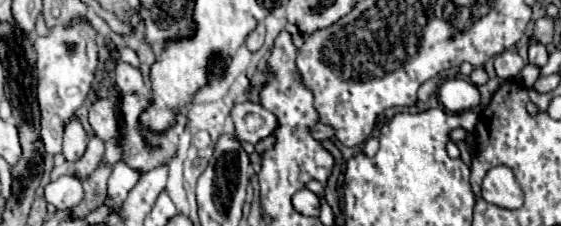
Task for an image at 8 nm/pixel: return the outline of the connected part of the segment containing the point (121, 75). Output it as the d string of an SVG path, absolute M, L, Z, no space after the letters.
M121 60L115 66L115 80L117 80L121 94L139 92L143 88L143 76L141 76L139 68L135 68L127 62L121 62Z

